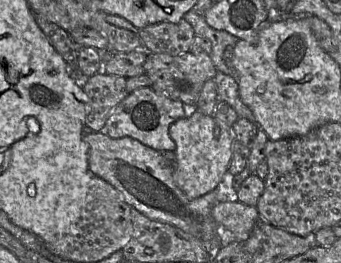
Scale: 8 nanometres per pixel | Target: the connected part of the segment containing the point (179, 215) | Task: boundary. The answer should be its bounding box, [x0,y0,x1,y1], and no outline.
[85,129,222,238]

